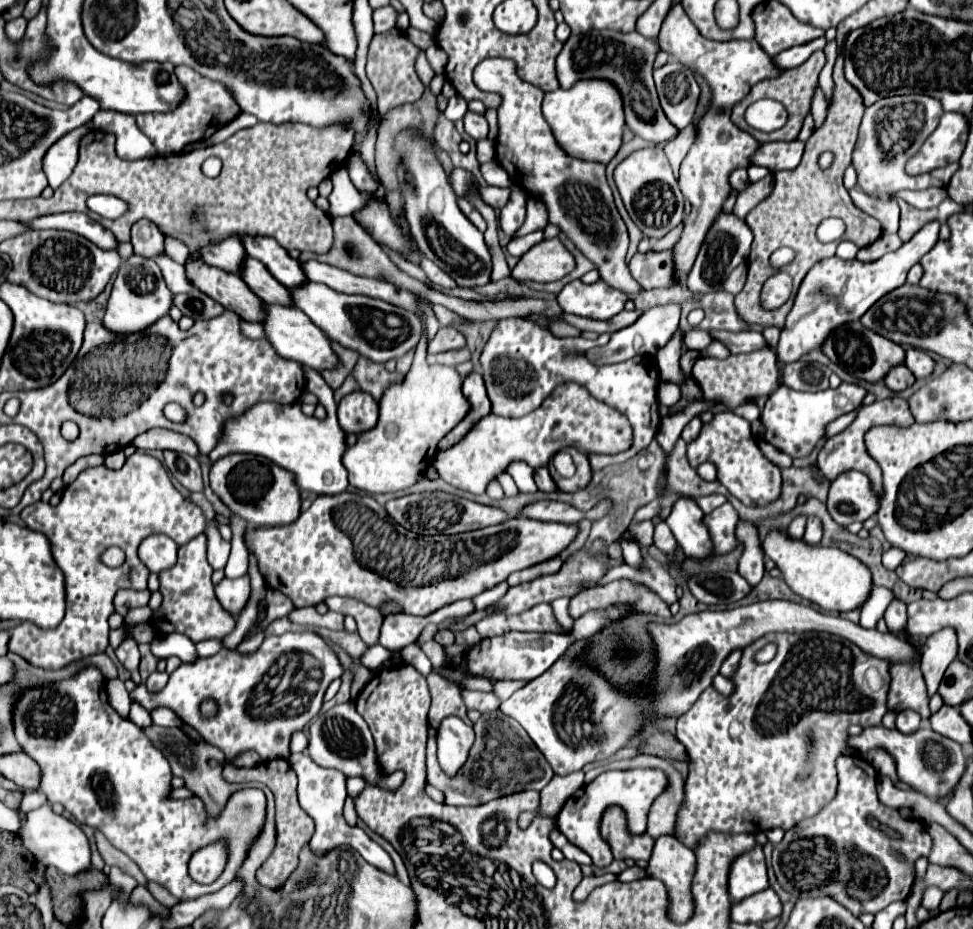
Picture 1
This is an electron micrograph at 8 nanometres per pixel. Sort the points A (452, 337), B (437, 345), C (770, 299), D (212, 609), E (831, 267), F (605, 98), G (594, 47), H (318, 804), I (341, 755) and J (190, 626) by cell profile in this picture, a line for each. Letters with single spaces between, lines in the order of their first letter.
A B
C
D J
E
F
G
H
I

